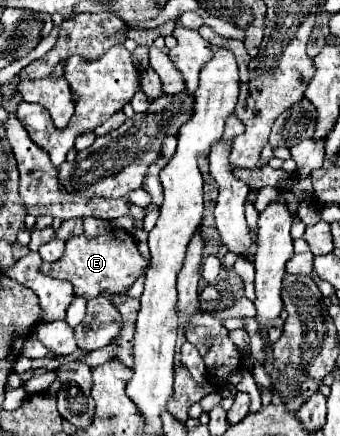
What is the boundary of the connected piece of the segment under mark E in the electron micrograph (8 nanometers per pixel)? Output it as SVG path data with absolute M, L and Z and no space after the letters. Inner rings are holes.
M111 231L95 239L87 239L85 235L69 239L65 247L65 255L57 263L43 263L41 271L49 277L69 281L75 289L75 295L81 295L87 301L97 295L103 295L105 291L111 293L111 303L117 307L117 311L121 311L121 317L123 317L123 329L117 335L117 341L115 341L117 353L113 359L133 369L133 323L137 319L137 299L131 299L125 293L148 265L149 262L141 256L129 233Z

